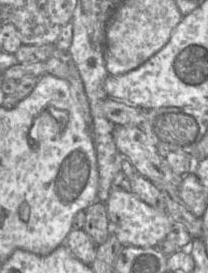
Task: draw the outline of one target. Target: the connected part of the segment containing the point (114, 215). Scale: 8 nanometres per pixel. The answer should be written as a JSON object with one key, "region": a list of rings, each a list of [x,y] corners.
{"region":[[[112,186],[105,201],[107,216],[114,234],[123,246],[154,248],[164,241],[173,224],[165,210],[152,207],[138,198],[134,193]]]}

